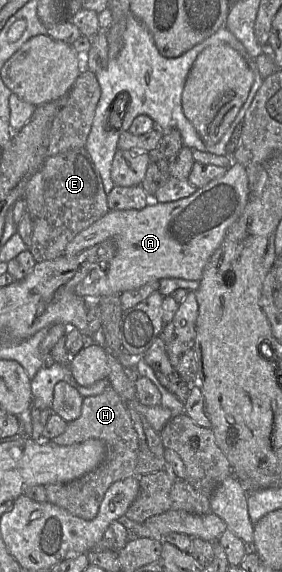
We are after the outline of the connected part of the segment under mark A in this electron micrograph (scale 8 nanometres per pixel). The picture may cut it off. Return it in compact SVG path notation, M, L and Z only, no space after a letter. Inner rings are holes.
M234 162L226 173L198 188L192 195L171 202L149 203L141 210L110 210L103 217L80 231L66 246L64 255L73 256L105 240L116 242L116 255L107 269L94 269L76 287L76 294L86 300L137 289L151 281L179 278L200 281L213 253L220 247L231 225L241 216L250 197L250 185L244 166Z

